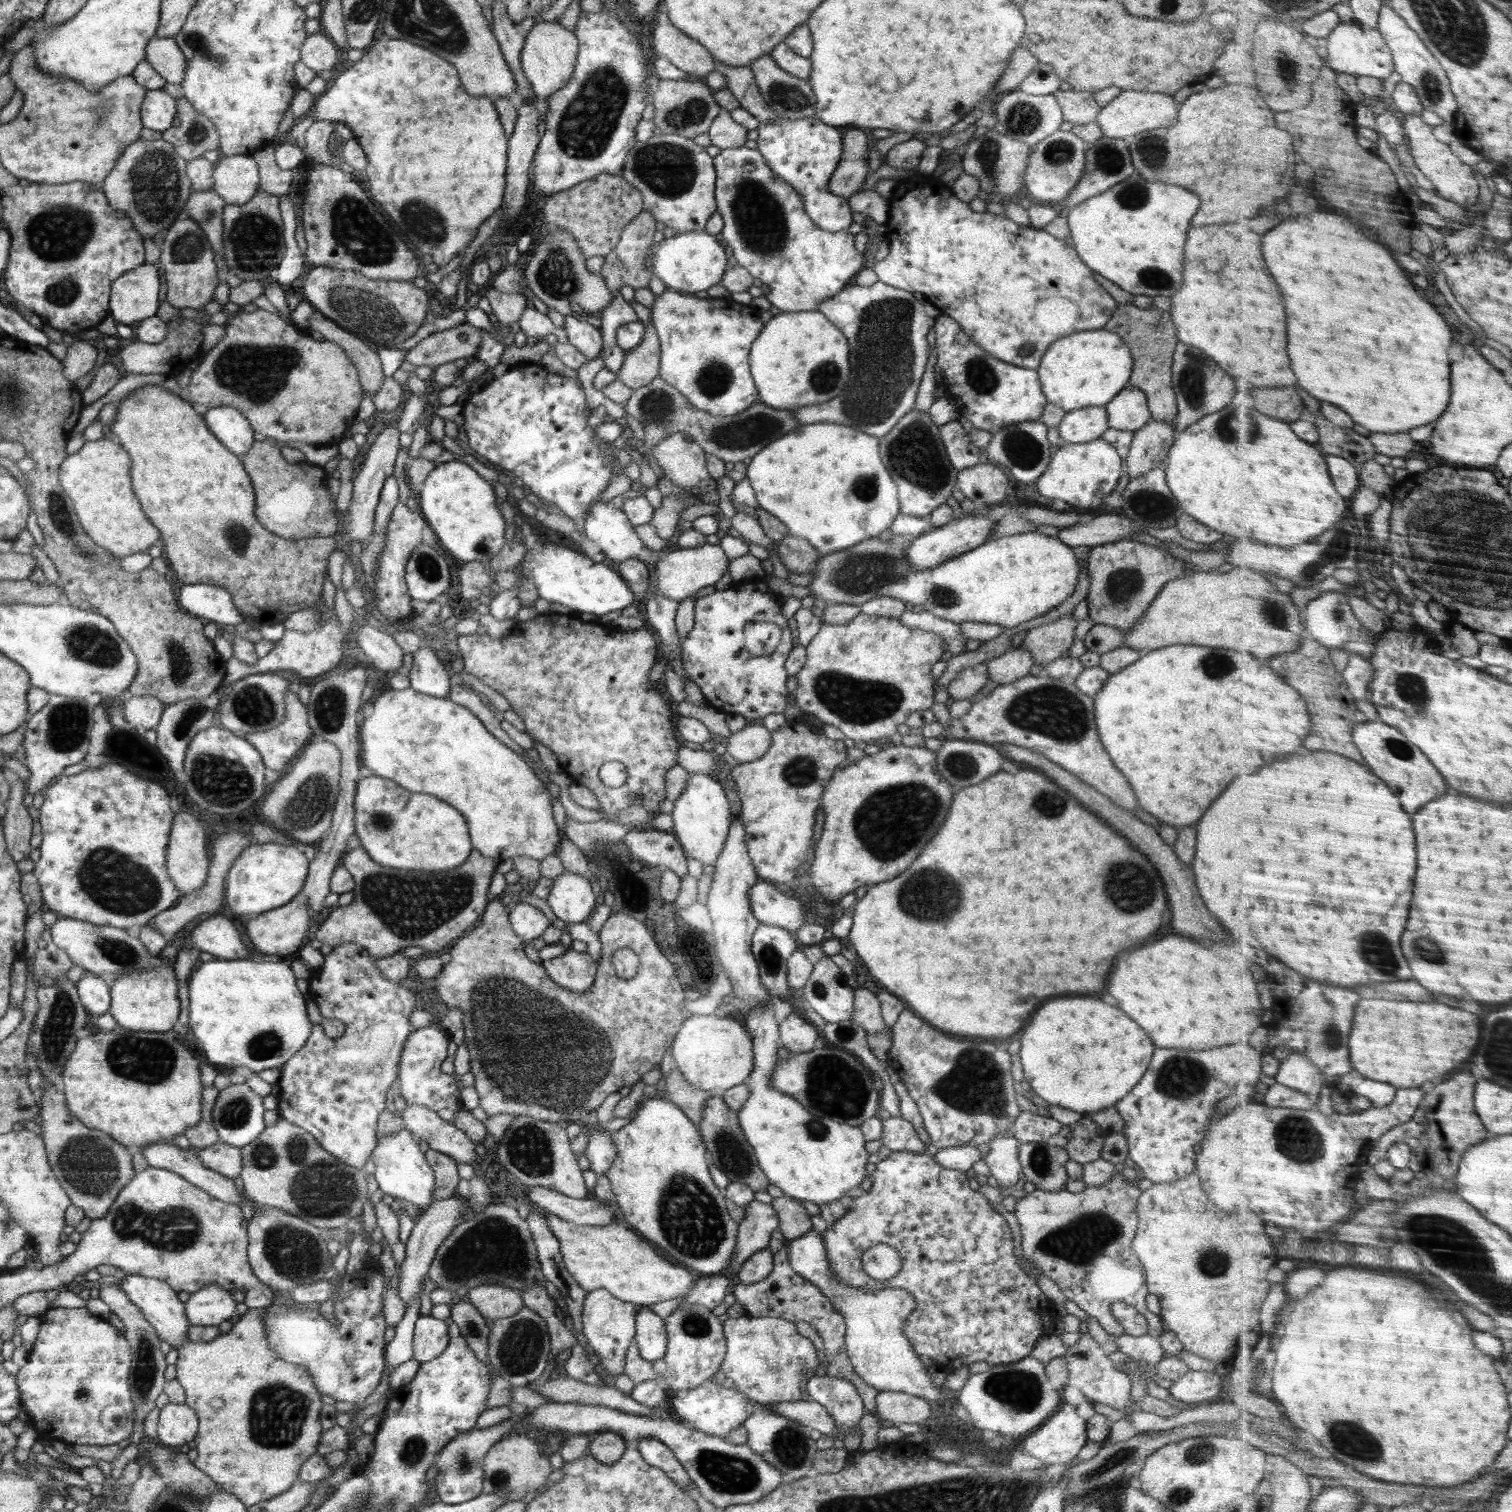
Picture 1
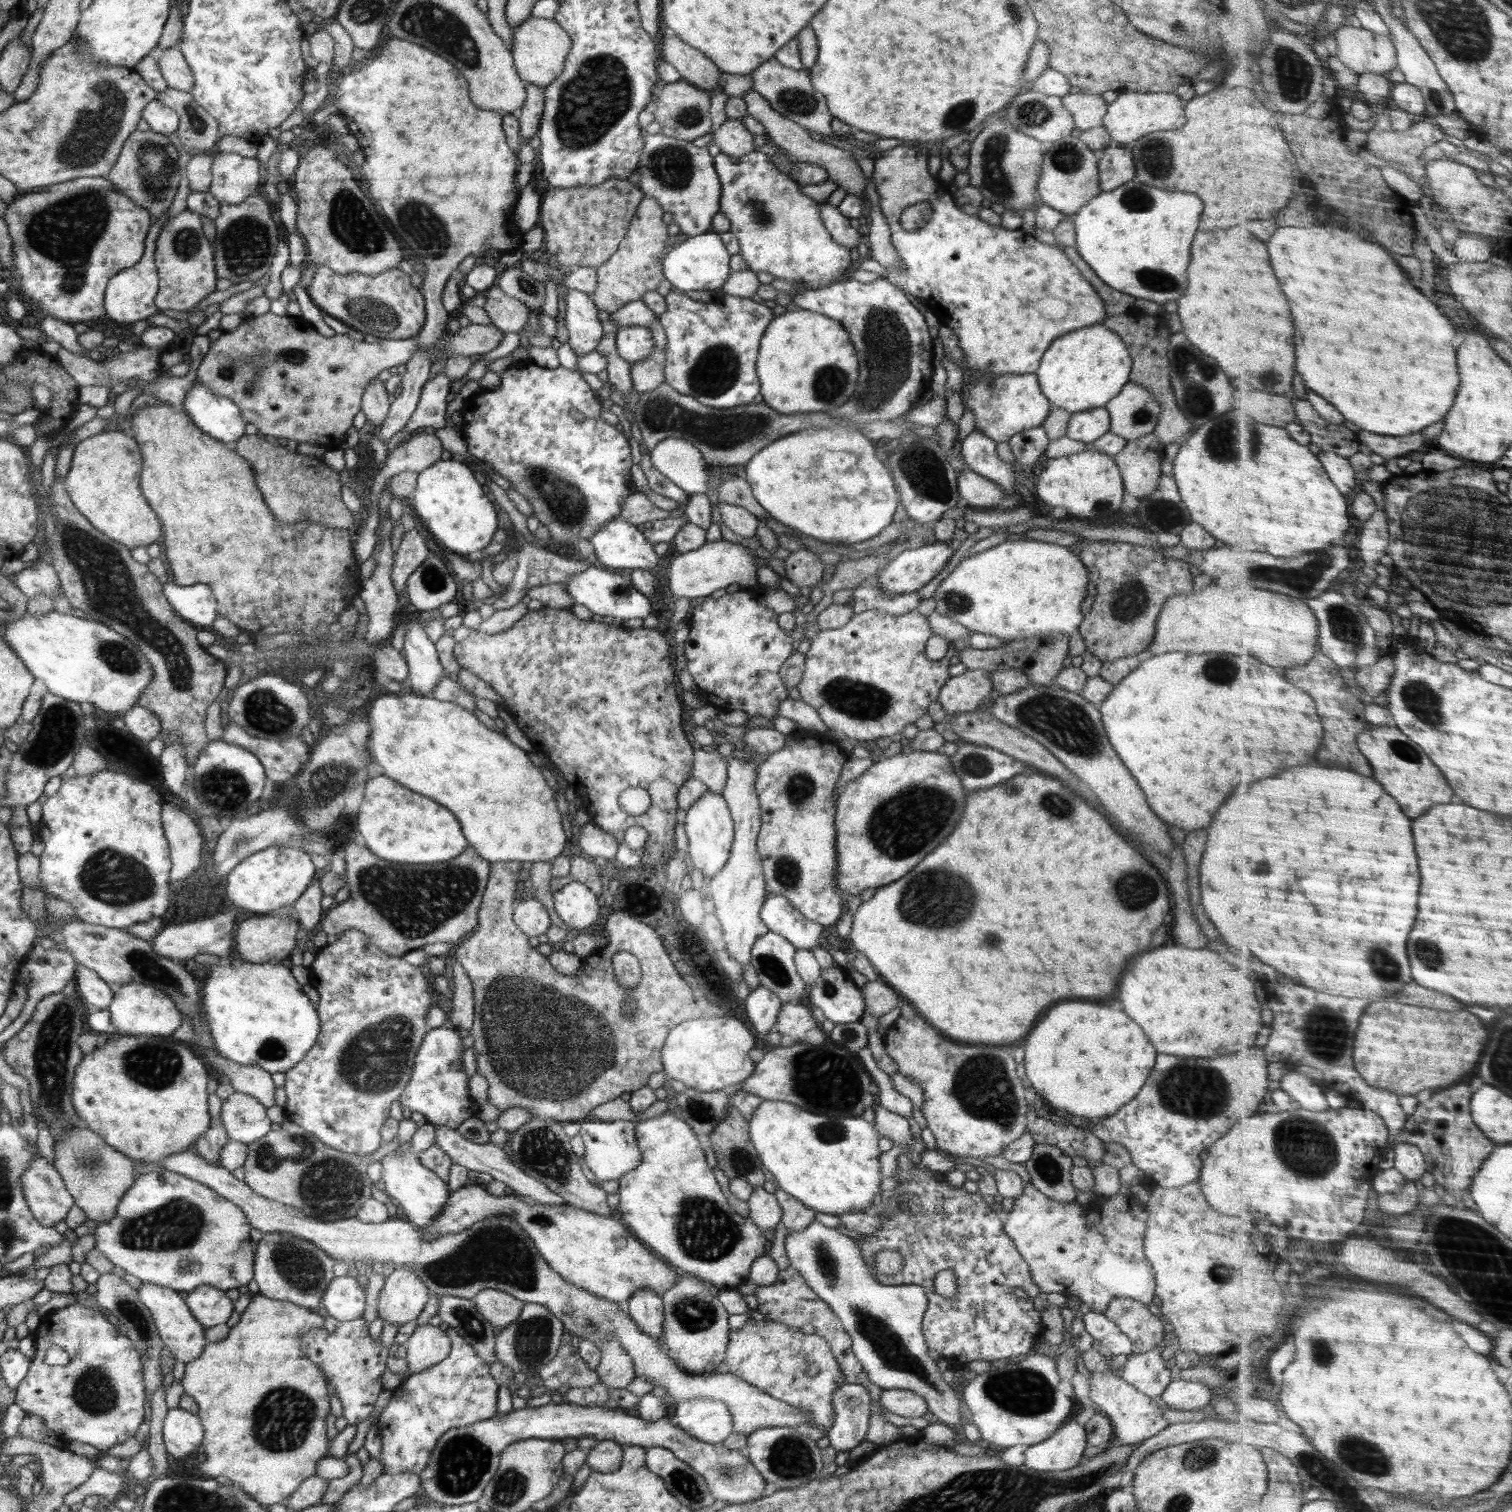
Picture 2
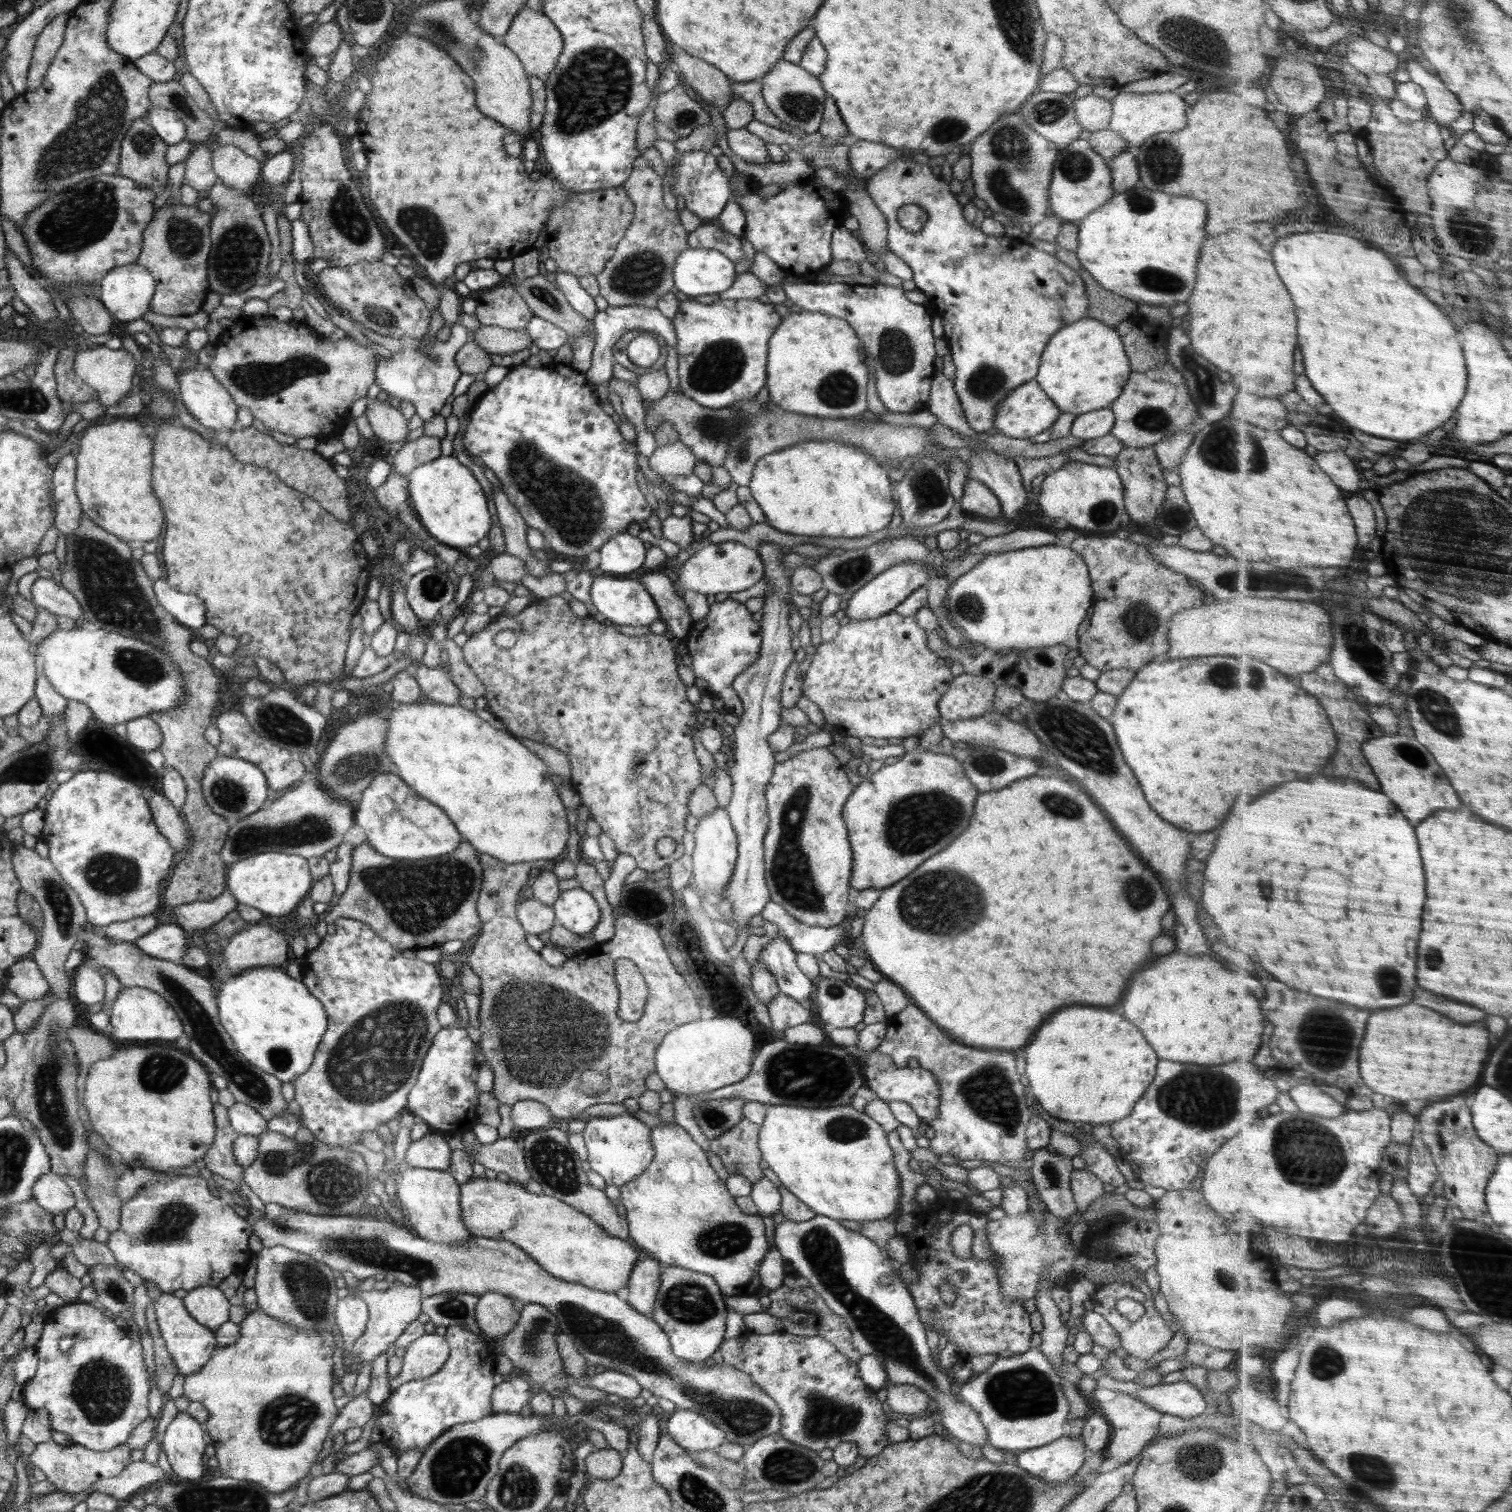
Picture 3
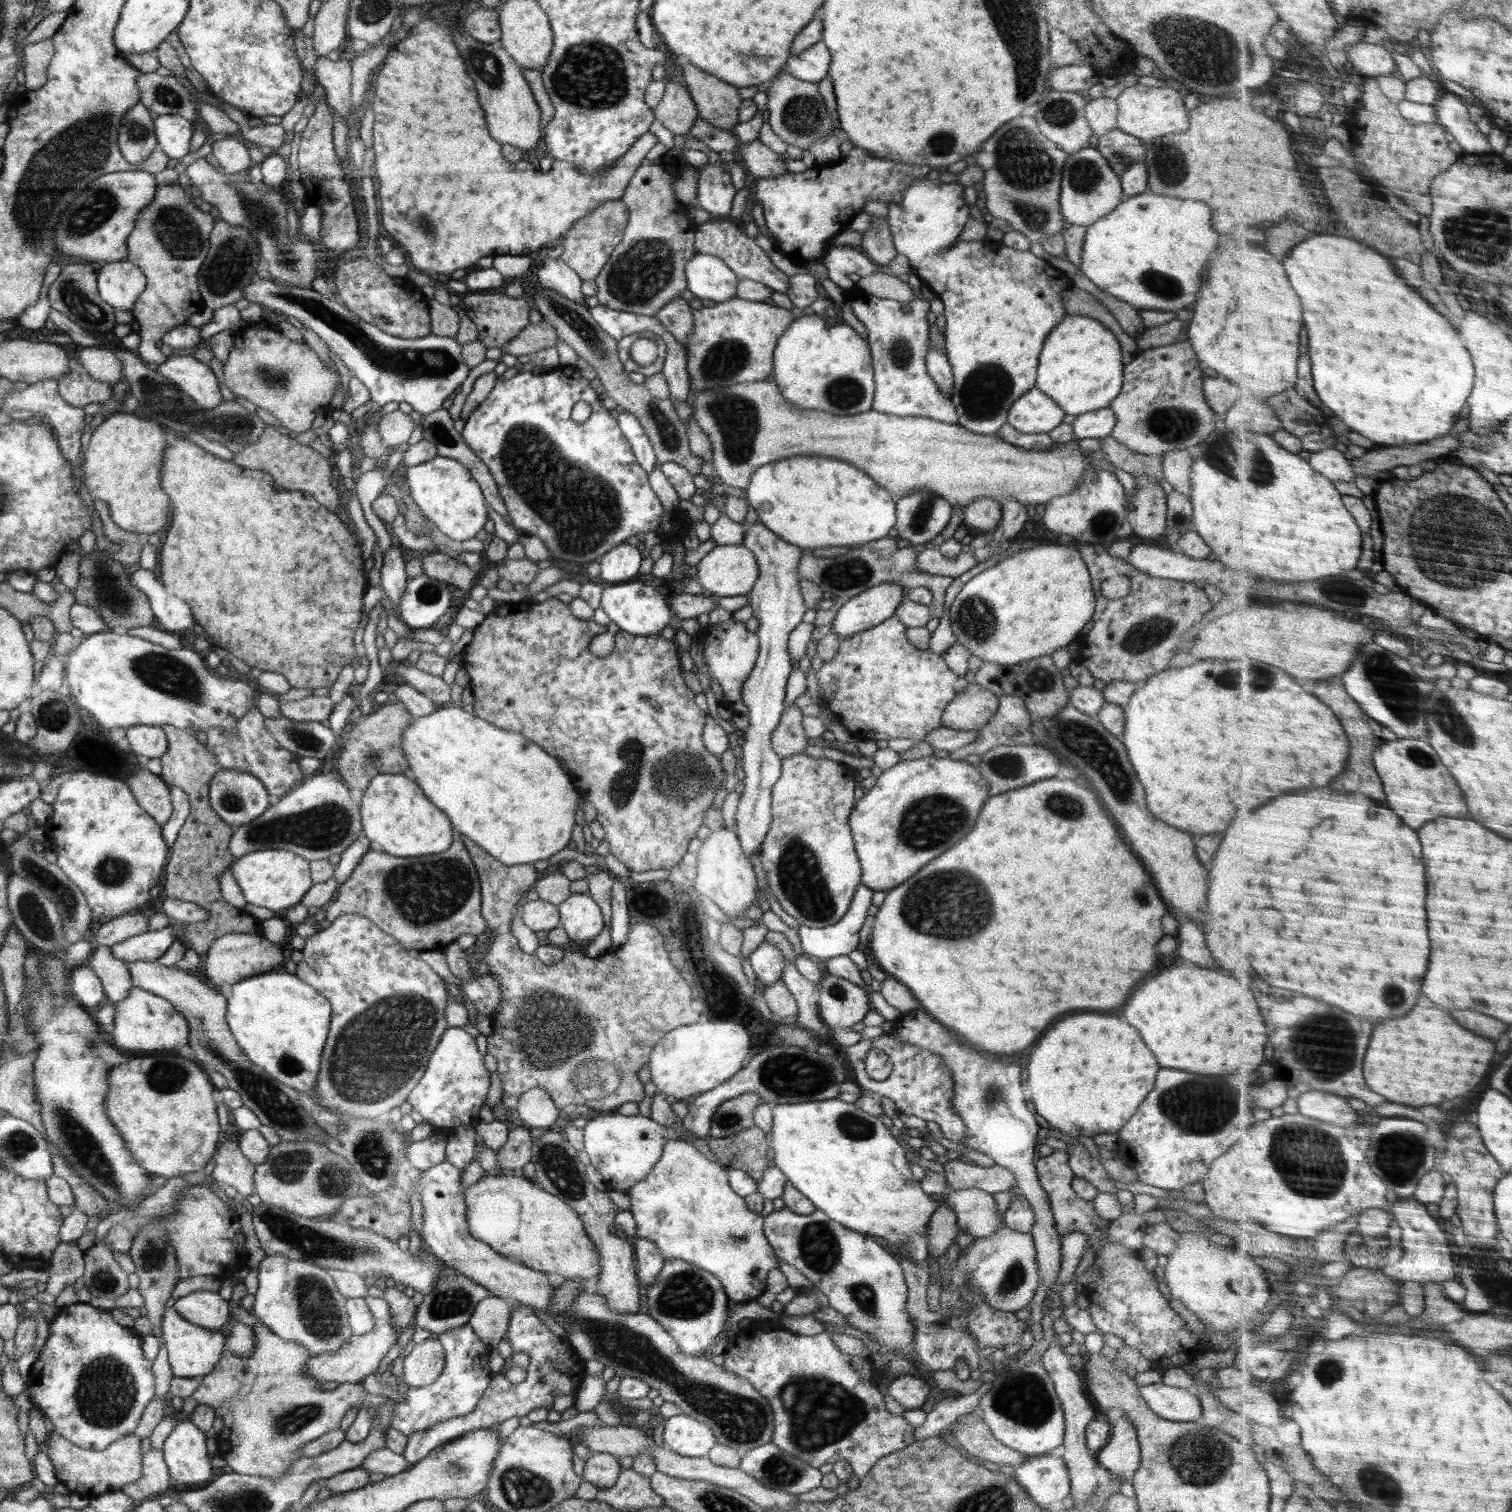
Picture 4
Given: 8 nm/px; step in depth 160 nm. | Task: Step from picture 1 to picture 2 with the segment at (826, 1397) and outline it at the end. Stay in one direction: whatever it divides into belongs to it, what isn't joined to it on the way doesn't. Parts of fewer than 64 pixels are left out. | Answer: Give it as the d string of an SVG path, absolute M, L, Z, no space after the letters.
M844 1383L832 1393L832 1408L834 1408L834 1420L828 1432L830 1445L837 1452L851 1451L858 1444L866 1441L866 1433L869 1428L871 1414L870 1393L861 1384Z

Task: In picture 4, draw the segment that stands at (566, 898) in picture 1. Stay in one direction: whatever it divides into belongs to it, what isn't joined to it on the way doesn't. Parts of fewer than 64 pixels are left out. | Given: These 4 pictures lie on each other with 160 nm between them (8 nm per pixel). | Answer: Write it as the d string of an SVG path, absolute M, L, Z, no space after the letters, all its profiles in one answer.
M571 893L557 907L560 927L572 941L588 943L605 928L601 908L588 893Z

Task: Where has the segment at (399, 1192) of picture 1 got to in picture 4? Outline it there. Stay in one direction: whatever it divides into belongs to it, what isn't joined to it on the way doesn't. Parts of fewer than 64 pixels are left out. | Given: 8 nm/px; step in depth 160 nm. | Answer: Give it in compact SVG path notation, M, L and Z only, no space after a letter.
M444 1160L427 1168L420 1179L412 1183L412 1188L420 1194L423 1206L424 1225L421 1236L424 1244L447 1268L457 1270L466 1278L483 1286L492 1296L510 1300L510 1303L518 1300L521 1305L536 1308L540 1312L549 1312L555 1288L548 1273L532 1270L520 1262L508 1259L505 1255L497 1253L489 1244L471 1235L466 1218L464 1193L468 1186L461 1184L461 1172L451 1162Z

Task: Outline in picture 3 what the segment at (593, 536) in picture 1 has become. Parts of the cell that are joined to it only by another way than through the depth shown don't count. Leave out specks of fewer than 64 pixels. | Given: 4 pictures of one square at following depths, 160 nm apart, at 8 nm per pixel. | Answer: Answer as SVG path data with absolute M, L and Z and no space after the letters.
M627 530L617 532L601 547L599 567L602 572L617 577L639 570L644 562L647 547L637 536Z

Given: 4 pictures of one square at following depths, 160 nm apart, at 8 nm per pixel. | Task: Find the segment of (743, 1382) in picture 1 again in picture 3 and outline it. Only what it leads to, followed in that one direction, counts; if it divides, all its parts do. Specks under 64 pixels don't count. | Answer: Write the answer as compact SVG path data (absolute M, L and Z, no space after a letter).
M744 1331L736 1338L724 1339L719 1346L724 1364L733 1366L751 1376L751 1379L770 1396L782 1412L782 1428L778 1434L784 1439L820 1452L824 1448L836 1448L842 1442L855 1444L858 1455L870 1459L888 1446L886 1438L886 1416L873 1393L859 1375L859 1366L849 1361L844 1354L818 1334L798 1336L790 1333L756 1334Z

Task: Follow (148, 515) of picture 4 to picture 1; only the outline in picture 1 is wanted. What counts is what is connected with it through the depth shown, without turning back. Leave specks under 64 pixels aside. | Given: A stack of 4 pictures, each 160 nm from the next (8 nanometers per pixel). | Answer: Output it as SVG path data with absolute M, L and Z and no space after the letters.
M105 435L100 440L86 441L75 454L68 455L60 465L59 482L73 504L78 521L99 547L105 548L117 559L136 553L148 553L148 549L161 538L160 531L154 528L142 512L140 502L133 491L130 482L131 465L130 456L110 435Z

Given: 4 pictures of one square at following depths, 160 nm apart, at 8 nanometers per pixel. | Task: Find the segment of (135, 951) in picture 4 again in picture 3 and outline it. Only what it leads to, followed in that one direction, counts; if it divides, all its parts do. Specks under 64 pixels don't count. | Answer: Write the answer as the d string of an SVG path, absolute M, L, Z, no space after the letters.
M159 925L145 936L133 942L138 949L152 958L180 962L184 954L194 948L191 937L179 925Z

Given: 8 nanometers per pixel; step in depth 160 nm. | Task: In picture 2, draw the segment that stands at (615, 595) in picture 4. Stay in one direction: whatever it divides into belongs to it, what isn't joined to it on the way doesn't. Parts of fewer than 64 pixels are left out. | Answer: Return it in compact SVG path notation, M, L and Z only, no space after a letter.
M593 562L586 570L568 577L564 588L567 589L575 603L585 606L590 612L593 612L596 618L613 616L616 620L624 621L630 618L644 619L648 614L653 613L652 603L648 597L634 588L628 578L609 572L603 566L594 565Z

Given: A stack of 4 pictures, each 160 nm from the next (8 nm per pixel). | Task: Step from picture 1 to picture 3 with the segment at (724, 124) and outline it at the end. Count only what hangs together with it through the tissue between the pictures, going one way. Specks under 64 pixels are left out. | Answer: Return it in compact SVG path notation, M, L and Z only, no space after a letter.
M746 127L727 129L726 146L750 164L766 164L771 160L766 151L766 143L748 132Z

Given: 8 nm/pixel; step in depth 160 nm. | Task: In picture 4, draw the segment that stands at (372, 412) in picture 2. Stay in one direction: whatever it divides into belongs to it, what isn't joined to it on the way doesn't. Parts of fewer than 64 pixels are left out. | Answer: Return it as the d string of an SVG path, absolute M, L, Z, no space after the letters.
M400 409L390 413L378 415L377 429L382 438L382 444L387 447L394 447L407 442L415 429L416 424Z

